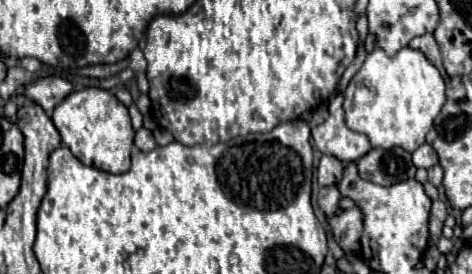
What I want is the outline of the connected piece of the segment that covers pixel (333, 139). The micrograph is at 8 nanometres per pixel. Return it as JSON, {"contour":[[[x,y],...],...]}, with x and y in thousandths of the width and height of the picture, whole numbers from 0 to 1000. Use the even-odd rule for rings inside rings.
{"contour":[[[727,328],[695,376],[697,427],[684,453],[659,467],[659,504],[684,562],[701,562],[722,591],[756,591],[769,562],[786,547],[773,489],[748,482],[731,460],[727,431]]]}

